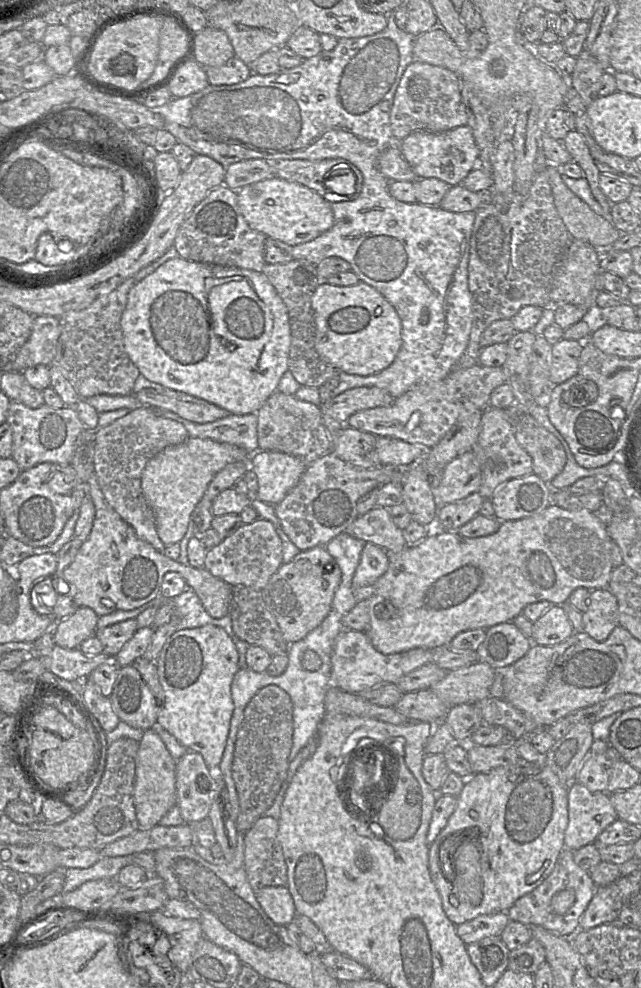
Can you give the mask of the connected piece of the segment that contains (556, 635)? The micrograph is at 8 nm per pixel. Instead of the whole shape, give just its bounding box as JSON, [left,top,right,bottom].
[532,605,574,646]

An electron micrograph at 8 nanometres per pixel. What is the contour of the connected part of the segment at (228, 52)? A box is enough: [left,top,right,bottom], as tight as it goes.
[194,26,235,67]

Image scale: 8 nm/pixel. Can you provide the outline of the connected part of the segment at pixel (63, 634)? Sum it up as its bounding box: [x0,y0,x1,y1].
[51,607,99,649]

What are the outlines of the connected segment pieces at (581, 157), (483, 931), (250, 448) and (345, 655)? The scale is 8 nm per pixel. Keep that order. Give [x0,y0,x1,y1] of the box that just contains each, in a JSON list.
[[562,129,614,214],[456,912,510,945],[161,410,258,455],[331,629,434,694]]

